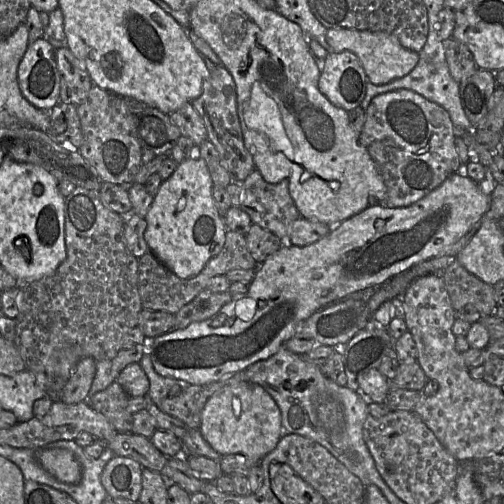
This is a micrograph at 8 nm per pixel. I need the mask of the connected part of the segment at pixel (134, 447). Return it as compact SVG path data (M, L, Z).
M117 433L105 442L115 456L129 457L143 468L161 472L168 457L163 455L150 439L133 433Z

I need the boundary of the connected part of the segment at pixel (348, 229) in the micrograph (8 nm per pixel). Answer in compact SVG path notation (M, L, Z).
M454 173L436 189L410 206L388 208L382 205L375 205L342 221L338 225L333 226L328 235L313 244L298 247L294 245L290 246L287 242L284 242L284 246L257 266L255 277L249 284L249 289L245 294L234 297L232 296L232 300L230 302L225 304L215 316L207 320L195 322L183 329L174 329L168 333L156 337L153 340L147 340L148 346L146 348L146 354L150 356L153 367L158 374L164 377L185 381L190 384L207 384L245 371L251 364L261 360L266 360L277 353L283 347L284 343L295 334L300 324L316 311L332 304L335 301L345 299L356 292L362 292L371 287L378 287L392 277L421 262L445 255L446 251L451 246L467 235L481 221L489 207L490 196L481 190L477 182L468 176L462 176Z

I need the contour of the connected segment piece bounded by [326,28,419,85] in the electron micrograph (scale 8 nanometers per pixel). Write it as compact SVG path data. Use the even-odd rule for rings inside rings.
M331 28L326 33L326 41L333 52L351 51L355 53L368 81L375 85L384 85L409 74L419 61L418 52L403 47L397 37L385 32Z

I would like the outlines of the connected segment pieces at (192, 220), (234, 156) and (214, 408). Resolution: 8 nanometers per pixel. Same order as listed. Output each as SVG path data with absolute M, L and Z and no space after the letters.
M197 156L180 162L171 176L162 181L145 216L144 239L152 252L168 269L182 279L198 275L208 261L216 256L225 243L227 228L213 198L213 181L205 161Z
M202 56L202 58L206 62L210 74L204 82L201 95L194 99L191 104L203 119L208 140L218 151L232 181L244 182L248 175L255 170L255 164L243 140L241 121L237 108L235 82L229 71L223 65L214 64L205 56Z
M250 382L226 385L215 392L206 402L198 428L203 438L220 455L241 454L257 464L272 452L283 436L281 411L260 385Z

